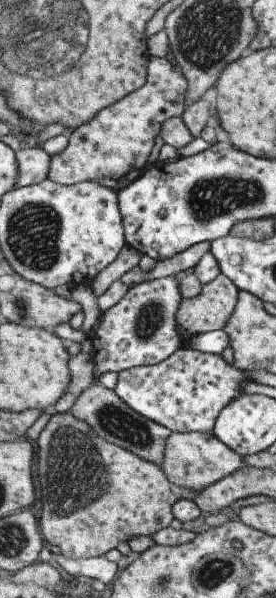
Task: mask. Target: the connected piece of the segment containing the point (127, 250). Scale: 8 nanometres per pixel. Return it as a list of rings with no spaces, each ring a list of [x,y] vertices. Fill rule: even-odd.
[[[123,246],[116,255],[116,258],[97,273],[90,282],[93,297],[98,298],[101,296],[111,283],[119,281],[124,273],[137,267],[141,256],[141,253],[135,251],[131,246]]]

